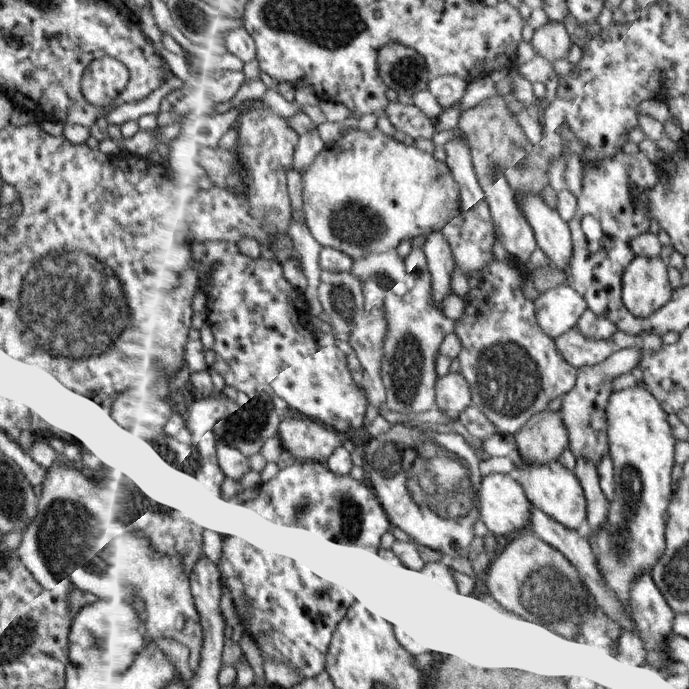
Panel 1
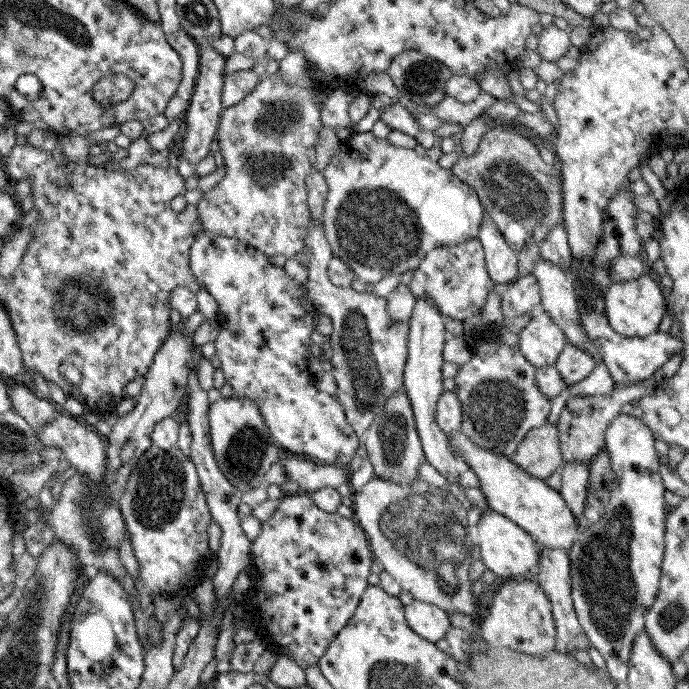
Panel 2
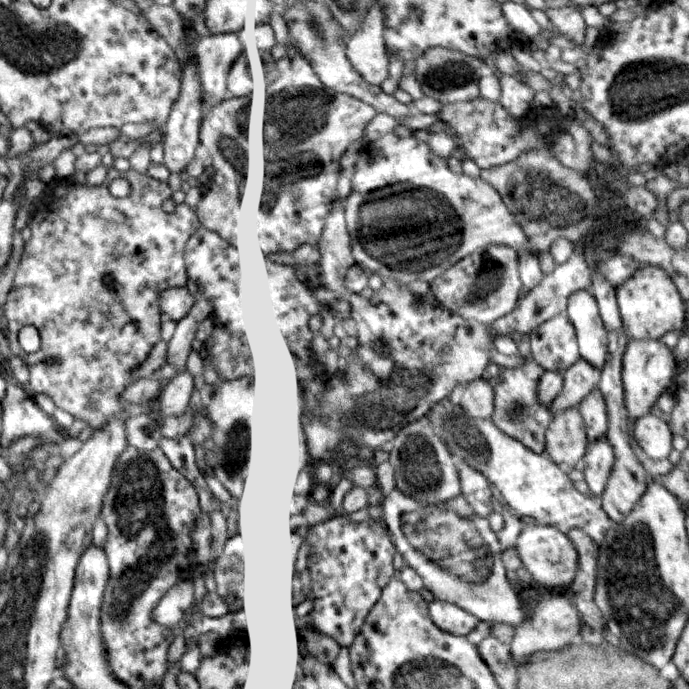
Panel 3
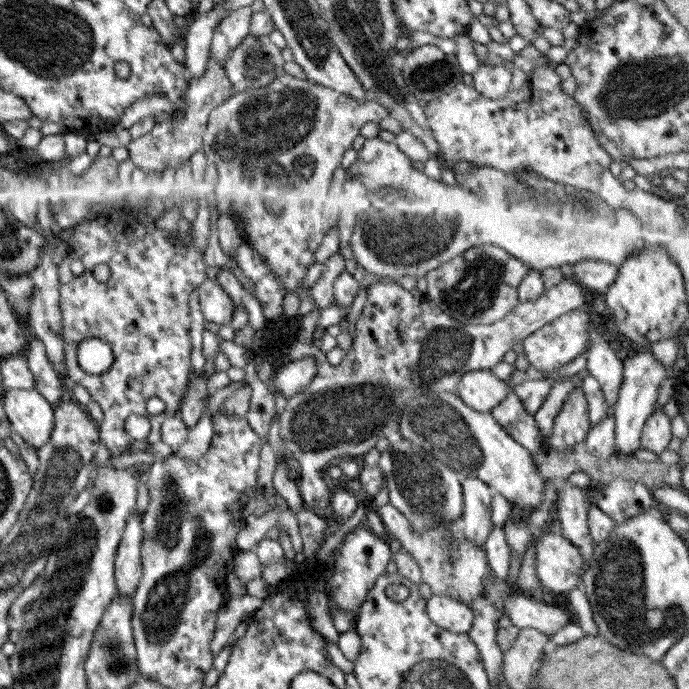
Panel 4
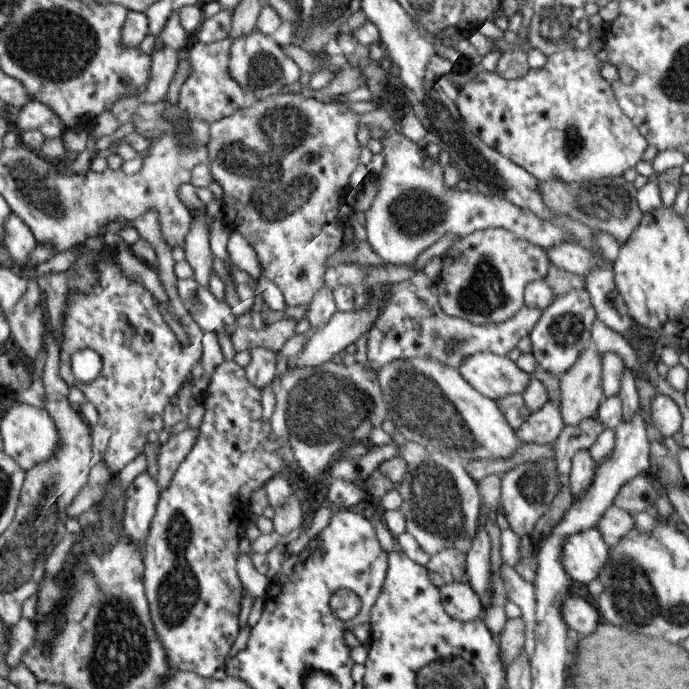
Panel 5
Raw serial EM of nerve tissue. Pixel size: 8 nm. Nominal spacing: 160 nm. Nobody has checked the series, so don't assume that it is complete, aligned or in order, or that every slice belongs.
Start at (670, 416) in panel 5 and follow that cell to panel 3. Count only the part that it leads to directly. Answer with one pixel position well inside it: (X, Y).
(653, 435)

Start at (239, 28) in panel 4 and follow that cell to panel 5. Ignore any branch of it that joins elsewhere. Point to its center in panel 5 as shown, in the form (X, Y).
(245, 16)

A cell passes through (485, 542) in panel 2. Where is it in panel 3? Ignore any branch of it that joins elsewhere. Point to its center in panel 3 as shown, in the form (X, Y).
(550, 556)

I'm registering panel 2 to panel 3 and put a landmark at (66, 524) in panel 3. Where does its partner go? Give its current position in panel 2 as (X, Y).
(91, 524)

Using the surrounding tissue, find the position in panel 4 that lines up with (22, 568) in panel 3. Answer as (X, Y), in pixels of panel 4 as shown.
(54, 568)

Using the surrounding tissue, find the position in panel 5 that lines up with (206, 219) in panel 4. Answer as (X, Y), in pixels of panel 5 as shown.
(189, 229)

